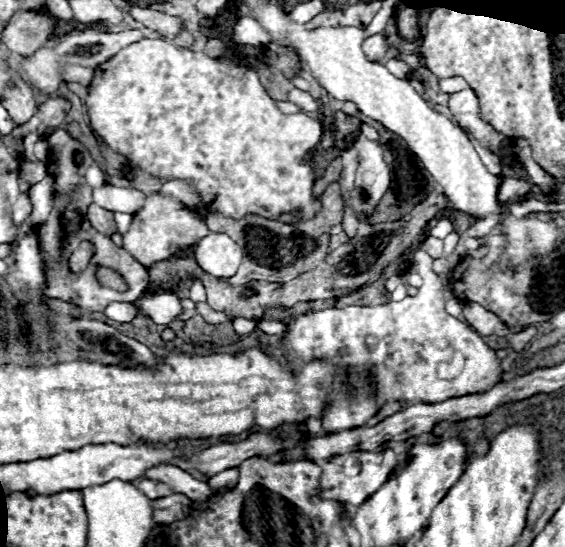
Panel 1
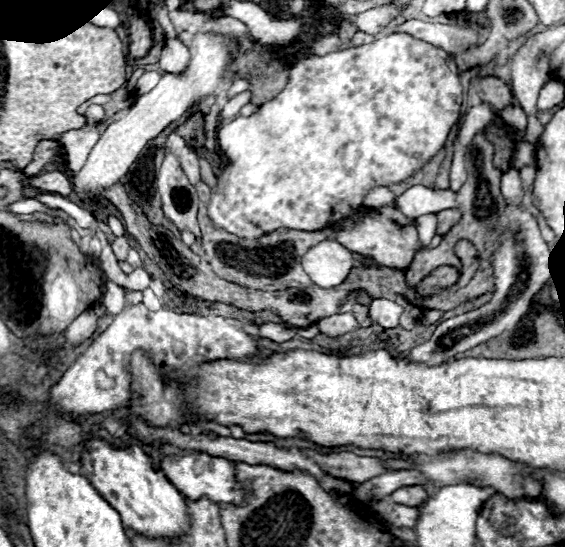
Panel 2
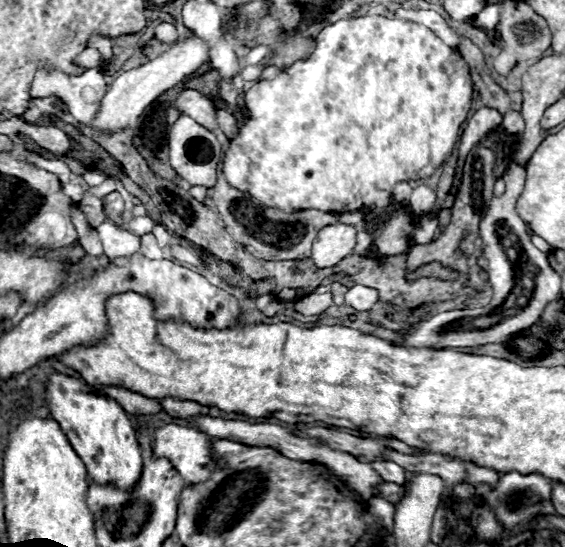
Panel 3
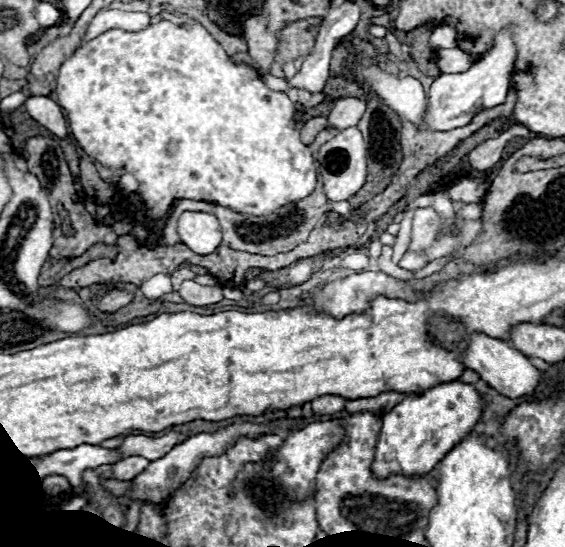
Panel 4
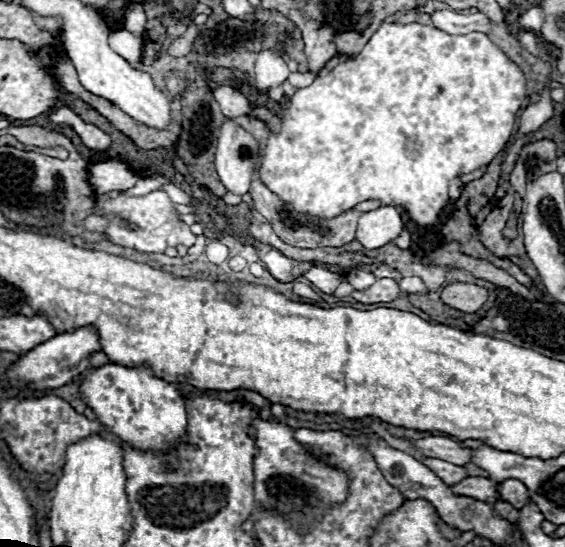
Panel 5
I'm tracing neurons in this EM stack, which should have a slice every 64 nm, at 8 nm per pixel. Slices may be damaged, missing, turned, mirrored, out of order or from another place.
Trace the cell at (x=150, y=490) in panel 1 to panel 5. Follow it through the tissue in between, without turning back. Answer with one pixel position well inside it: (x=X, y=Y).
(x=449, y=474)

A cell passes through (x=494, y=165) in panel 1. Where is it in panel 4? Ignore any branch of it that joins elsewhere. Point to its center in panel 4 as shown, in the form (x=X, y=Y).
(x=453, y=100)

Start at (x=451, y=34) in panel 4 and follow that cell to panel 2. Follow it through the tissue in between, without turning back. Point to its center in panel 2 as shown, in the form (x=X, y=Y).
(x=94, y=115)

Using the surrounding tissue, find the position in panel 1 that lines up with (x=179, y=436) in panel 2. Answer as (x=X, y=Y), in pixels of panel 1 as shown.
(x=371, y=432)

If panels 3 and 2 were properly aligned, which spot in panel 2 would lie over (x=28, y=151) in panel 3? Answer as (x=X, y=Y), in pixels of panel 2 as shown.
(x=35, y=200)

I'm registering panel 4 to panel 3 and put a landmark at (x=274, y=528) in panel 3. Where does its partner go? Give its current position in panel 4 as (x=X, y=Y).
(x=232, y=528)

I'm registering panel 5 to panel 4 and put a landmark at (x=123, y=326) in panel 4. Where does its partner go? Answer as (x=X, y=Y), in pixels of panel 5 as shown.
(x=451, y=326)

